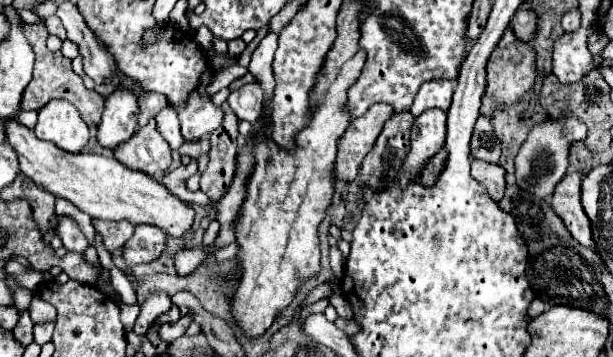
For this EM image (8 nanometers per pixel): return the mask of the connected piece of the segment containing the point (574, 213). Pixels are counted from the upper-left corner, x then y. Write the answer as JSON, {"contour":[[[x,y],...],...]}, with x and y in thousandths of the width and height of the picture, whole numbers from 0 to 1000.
{"contour":[[[948,487],[918,493],[918,504],[909,515],[902,538],[899,577],[915,605],[935,667],[948,689],[974,706],[974,683],[964,650],[964,622],[948,577]]]}

